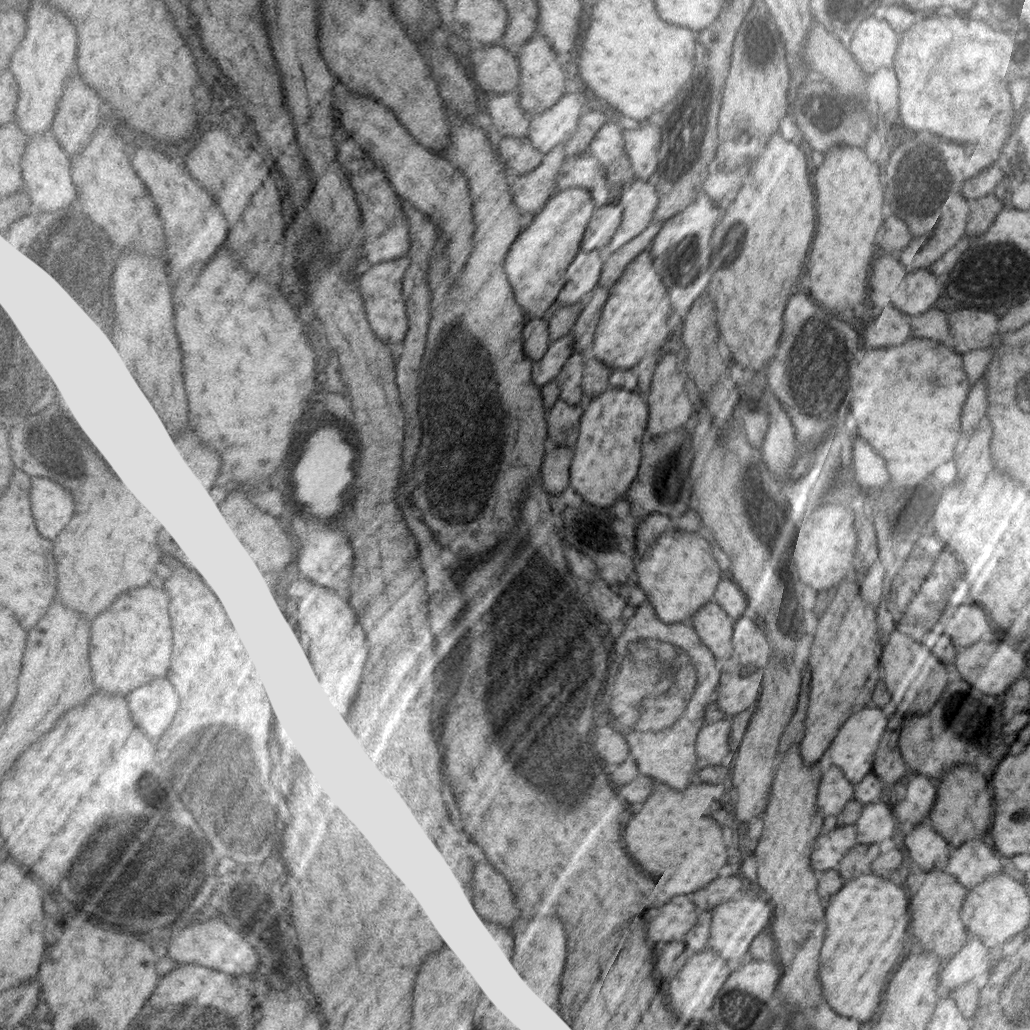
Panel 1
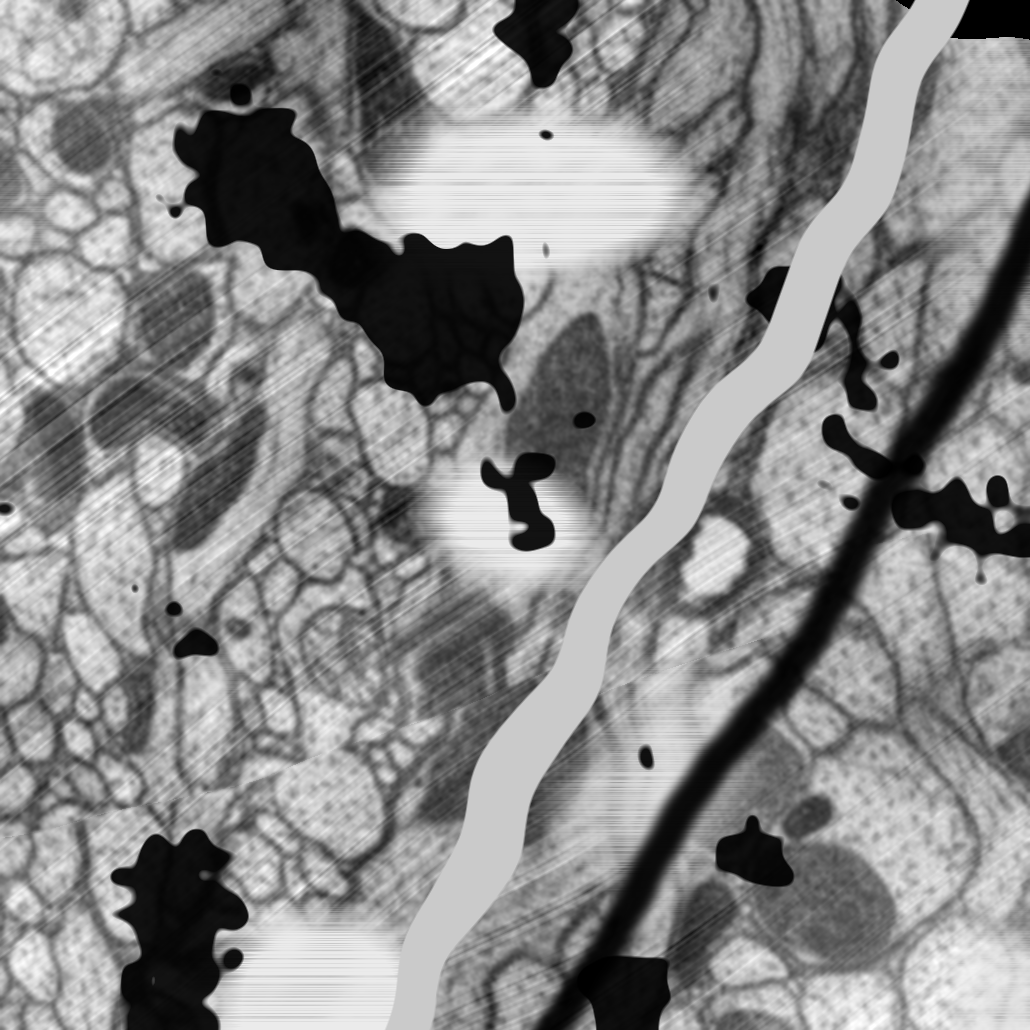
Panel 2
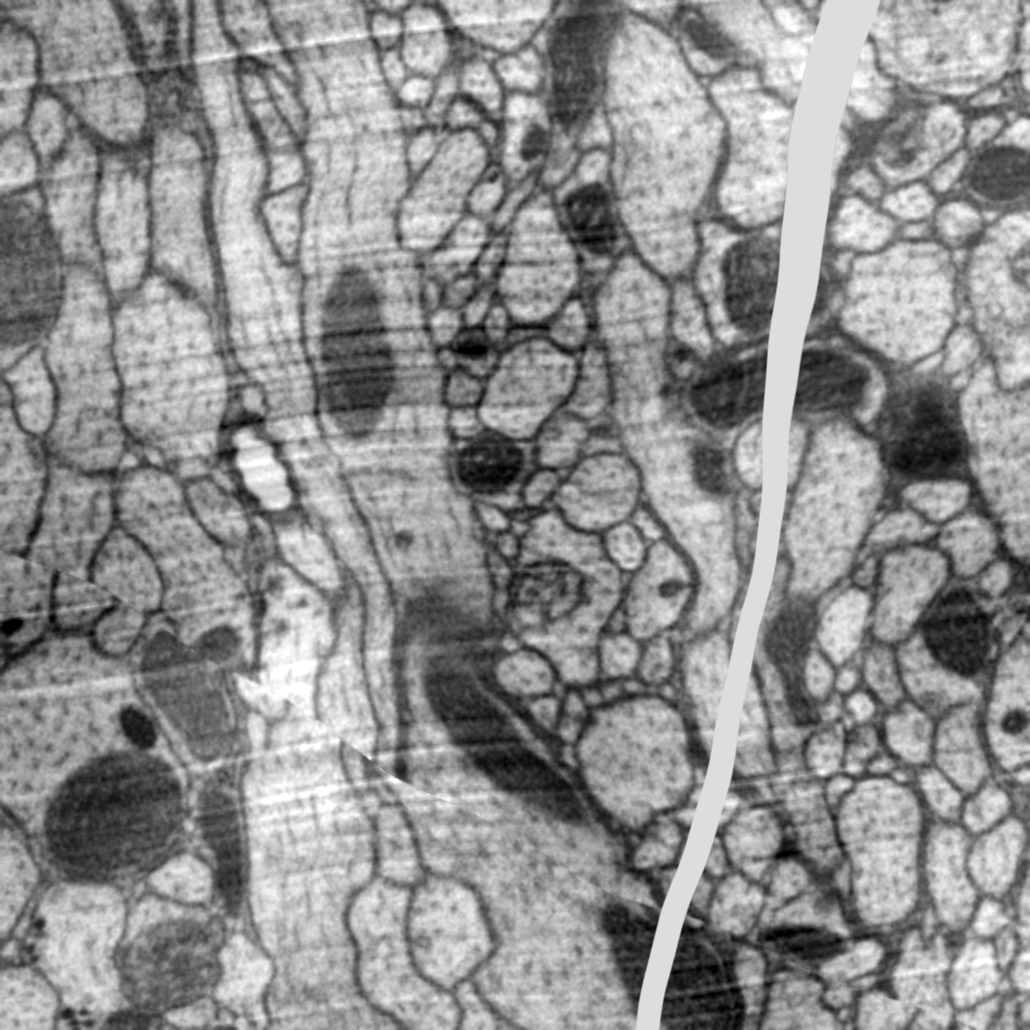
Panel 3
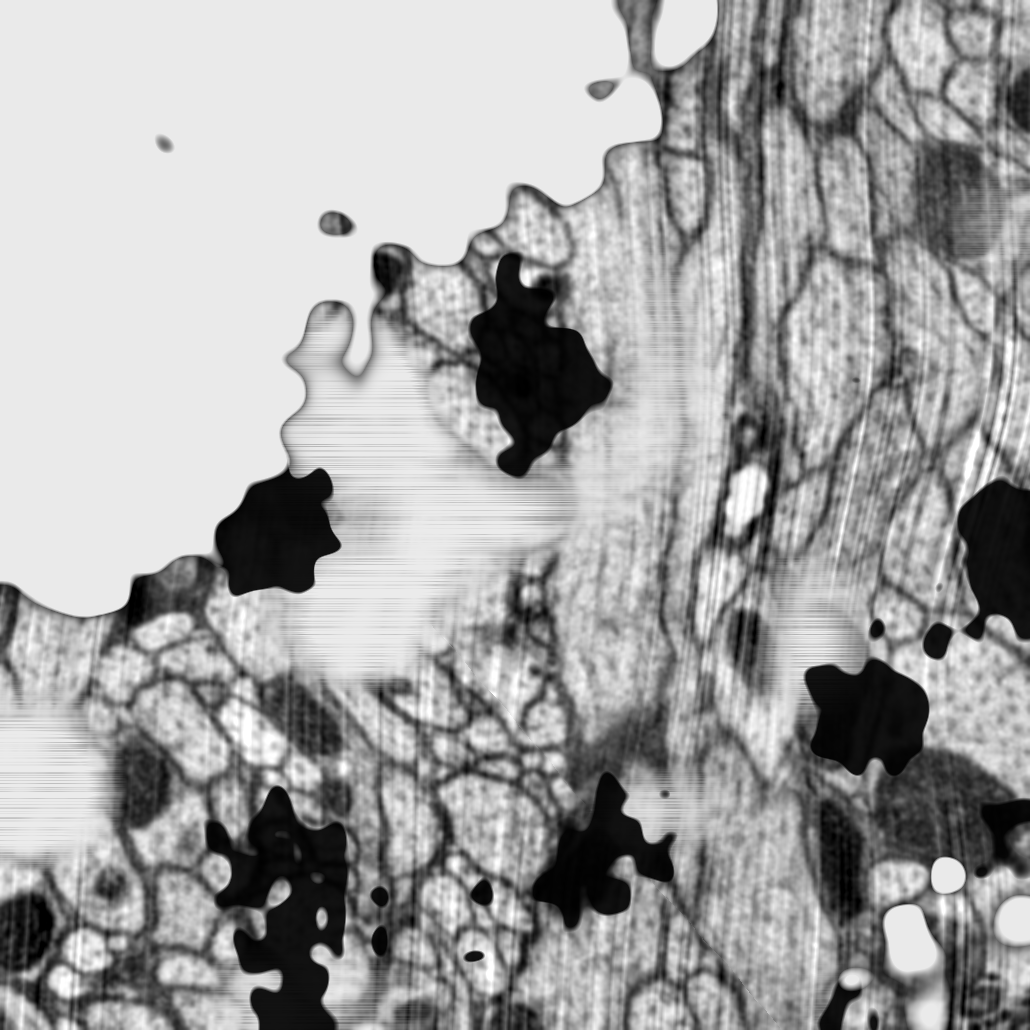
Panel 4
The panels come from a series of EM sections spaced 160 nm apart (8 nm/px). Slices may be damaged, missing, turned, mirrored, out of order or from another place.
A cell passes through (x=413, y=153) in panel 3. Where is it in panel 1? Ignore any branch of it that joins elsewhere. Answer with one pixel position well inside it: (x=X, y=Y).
(x=530, y=191)

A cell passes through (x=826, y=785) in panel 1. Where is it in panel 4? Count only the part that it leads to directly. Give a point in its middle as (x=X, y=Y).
(x=302, y=772)

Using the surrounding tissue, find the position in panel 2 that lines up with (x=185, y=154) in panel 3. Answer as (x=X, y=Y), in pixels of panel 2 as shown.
(x=784, y=252)

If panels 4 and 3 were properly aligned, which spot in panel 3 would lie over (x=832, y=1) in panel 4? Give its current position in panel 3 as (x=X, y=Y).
(x=96, y=56)

